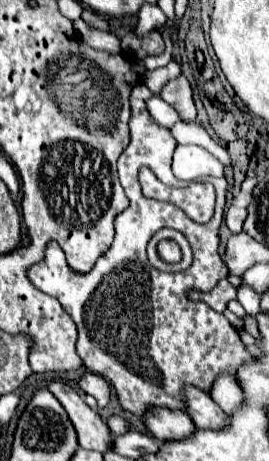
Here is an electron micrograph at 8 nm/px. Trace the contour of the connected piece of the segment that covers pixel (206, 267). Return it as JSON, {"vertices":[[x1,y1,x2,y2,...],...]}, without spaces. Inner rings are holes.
{"vertices":[[142,82,136,84,130,94,130,144,118,158,120,184,130,198,130,206,114,218,116,238,108,252,100,256,88,274,78,274,68,266,62,248,52,240,46,246,44,258,26,272,36,288,54,298,70,298,70,292,86,292,72,296,70,302,58,298,78,326,78,356,86,370,104,376,112,384,120,404,134,416,142,416,150,406,184,410,184,384,194,384,208,392,218,372,226,370,234,374,240,364,252,360,236,328,224,314,214,312,204,302,190,302,186,298,186,290,198,288,210,292,218,280,228,276,228,268,218,254,218,228,228,186,226,178,208,178,216,186,216,212,208,224,196,224,172,204,146,200,140,192,140,168,148,166,152,172,172,172,172,154,176,148,170,130,154,124,148,116,144,102,150,96,152,92],[160,228,188,228,188,240,194,252,194,262,188,270,168,274,154,270,148,262,146,244]]}

